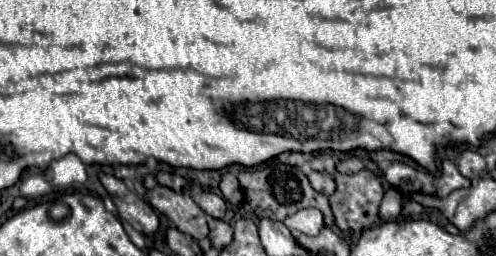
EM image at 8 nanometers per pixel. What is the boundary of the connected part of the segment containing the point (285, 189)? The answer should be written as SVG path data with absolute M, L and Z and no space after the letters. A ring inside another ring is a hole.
M268 161L268 163L262 163L258 167L242 169L240 175L238 175L238 181L240 181L242 189L244 189L248 205L254 209L254 213L258 217L284 221L288 215L294 215L300 209L316 207L316 209L320 209L324 213L326 227L336 229L328 197L318 193L318 191L314 191L310 181L308 181L308 177L298 167L292 167L292 165L286 165L286 163L278 163L278 161Z

